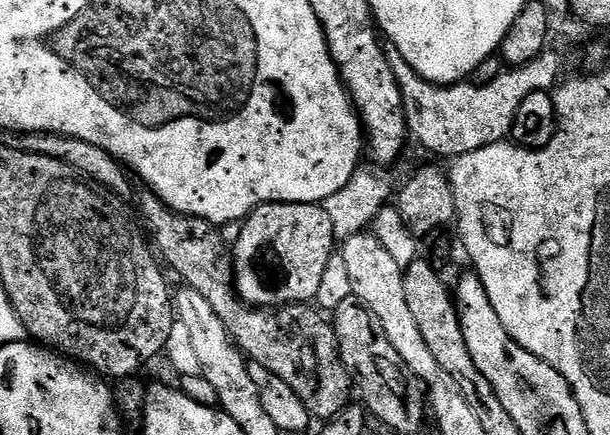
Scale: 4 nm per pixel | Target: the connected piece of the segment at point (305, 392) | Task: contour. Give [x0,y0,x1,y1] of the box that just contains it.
[138,191,352,418]

